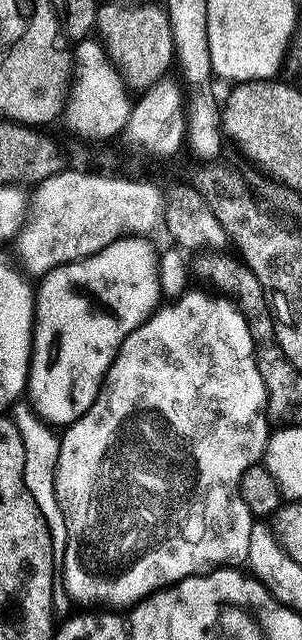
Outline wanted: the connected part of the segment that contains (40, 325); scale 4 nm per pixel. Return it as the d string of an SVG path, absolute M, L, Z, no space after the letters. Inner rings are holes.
M125 236L122 240L114 240L112 244L105 246L101 251L94 252L92 256L84 256L81 260L57 266L53 271L44 274L38 281L35 294L35 335L31 338L31 370L27 374L25 392L28 397L31 395L29 403L35 409L35 414L39 419L47 421L52 426L66 426L86 414L89 406L93 406L99 393L99 387L103 385L109 366L115 361L115 356L119 353L119 348L125 342L125 338L130 332L141 327L151 316L151 313L160 307L160 257L157 255L157 250L155 252L154 246L147 240L150 239L138 236Z

